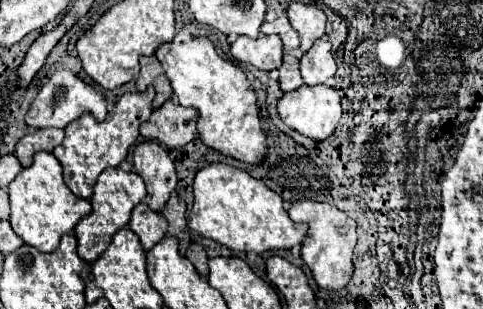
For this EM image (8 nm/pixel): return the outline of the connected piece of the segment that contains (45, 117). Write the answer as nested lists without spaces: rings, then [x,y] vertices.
[[[57,70],[57,72],[53,72],[53,76],[39,90],[37,98],[33,100],[33,104],[31,104],[31,108],[29,108],[27,116],[25,116],[25,122],[31,128],[65,128],[73,120],[81,118],[85,112],[89,112],[95,120],[103,122],[105,116],[107,116],[107,100],[105,100],[105,96],[99,90],[95,90],[93,86],[85,84],[73,72]]]

